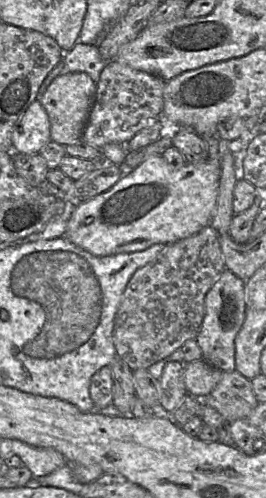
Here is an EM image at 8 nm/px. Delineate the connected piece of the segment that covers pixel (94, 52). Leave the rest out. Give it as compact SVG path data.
M77 42L68 52L64 52L64 67L61 74L84 72L98 83L107 62L101 57L96 45Z

